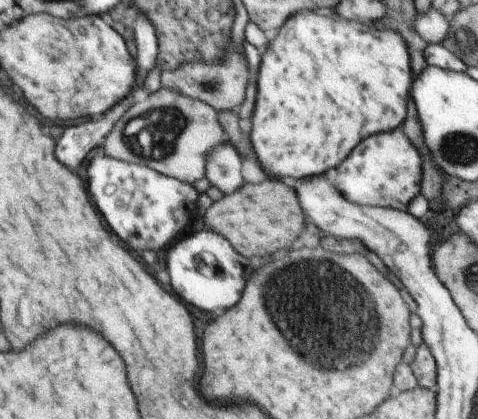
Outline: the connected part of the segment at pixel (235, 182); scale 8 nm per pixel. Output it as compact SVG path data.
M232 142L224 143L223 146L216 147L215 150L211 152L210 158L206 155L205 177L208 178L209 183L212 186L216 186L220 192L226 195L232 194L234 191L241 189L246 183L242 177L242 160L242 154L237 151Z

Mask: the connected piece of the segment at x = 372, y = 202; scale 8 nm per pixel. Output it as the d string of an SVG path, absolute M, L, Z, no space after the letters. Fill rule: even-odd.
M388 132L378 134L362 140L352 154L348 156L348 162L344 160L338 166L336 174L336 188L352 202L373 207L396 208L397 211L408 210L408 204L420 192L422 182L422 158L418 150L410 144L410 140L400 132ZM348 168L348 172L346 172ZM348 190L348 194L346 194Z

